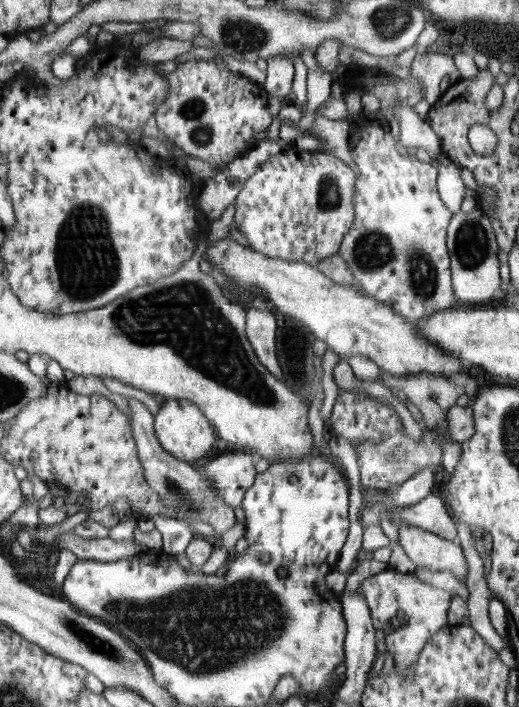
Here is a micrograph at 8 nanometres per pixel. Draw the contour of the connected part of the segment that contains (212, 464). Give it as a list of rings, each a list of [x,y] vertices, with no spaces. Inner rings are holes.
[[[240,451],[218,456],[204,464],[204,476],[210,483],[214,482],[222,501],[233,510],[241,508],[242,500],[256,482],[256,460],[251,453]]]

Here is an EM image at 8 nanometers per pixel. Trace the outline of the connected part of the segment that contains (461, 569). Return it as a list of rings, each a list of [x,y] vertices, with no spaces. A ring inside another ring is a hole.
[[[398,523],[398,534],[399,541],[396,543],[402,546],[418,569],[428,568],[434,572],[448,570],[459,581],[466,581],[469,568],[466,554],[460,544],[418,527],[400,523]]]

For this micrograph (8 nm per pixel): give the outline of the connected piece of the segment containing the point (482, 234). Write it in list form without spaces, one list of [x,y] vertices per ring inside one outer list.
[[[482,208],[474,212],[457,212],[449,222],[448,247],[450,266],[453,272],[453,286],[460,306],[479,306],[488,302],[500,288],[498,274],[498,245],[496,229]]]

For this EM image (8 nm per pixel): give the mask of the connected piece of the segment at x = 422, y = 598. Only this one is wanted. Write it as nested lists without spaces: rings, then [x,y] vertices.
[[[385,570],[376,577],[365,578],[359,588],[368,603],[373,626],[376,629],[384,628],[394,616],[405,617],[405,623],[399,633],[387,634],[384,637],[386,649],[392,654],[397,670],[411,668],[411,664],[419,659],[426,641],[431,640],[440,629],[448,626],[449,607],[453,604],[454,595],[448,590],[441,590],[420,581],[414,574]]]

